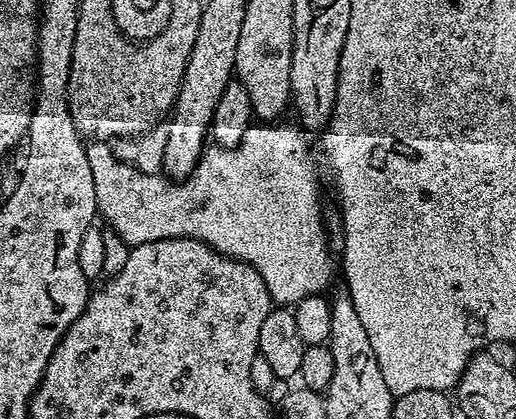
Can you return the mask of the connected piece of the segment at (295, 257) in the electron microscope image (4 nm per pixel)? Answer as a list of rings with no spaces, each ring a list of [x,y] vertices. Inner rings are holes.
[[[107,141],[87,143],[89,169],[93,173],[95,186],[95,205],[98,214],[108,219],[108,226],[131,247],[158,239],[199,239],[216,251],[255,267],[261,273],[272,300],[279,305],[294,305],[307,295],[320,294],[324,290],[322,287],[330,281],[331,255],[327,252],[327,235],[323,232],[323,215],[319,212],[321,187],[229,187],[231,215],[221,215],[219,225],[211,227],[215,217],[199,215],[208,195],[206,182],[166,183],[163,177],[154,179],[130,163],[124,163],[118,154],[111,152],[111,146]]]

